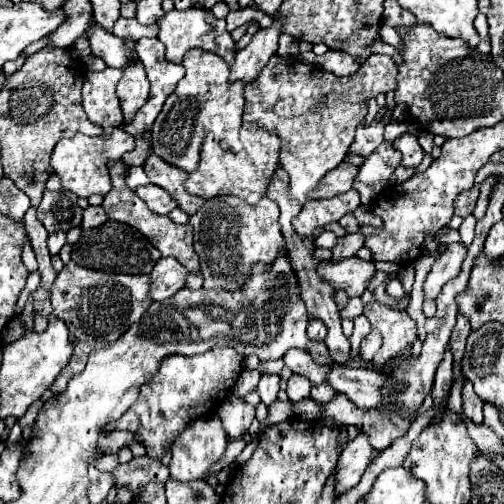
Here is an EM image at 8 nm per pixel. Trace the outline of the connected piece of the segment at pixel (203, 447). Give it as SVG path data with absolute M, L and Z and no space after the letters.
M217 415L201 417L197 421L193 421L193 425L189 425L185 431L179 433L179 437L175 439L175 443L171 447L171 453L173 453L171 463L169 463L171 477L181 483L203 479L203 475L207 475L211 471L211 467L221 459L221 455L225 453L225 447L227 447L227 433Z

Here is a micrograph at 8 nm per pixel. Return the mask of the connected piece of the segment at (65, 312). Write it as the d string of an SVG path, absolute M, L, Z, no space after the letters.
M73 261L65 263L65 267L61 269L61 273L57 273L57 279L51 287L51 303L53 303L53 313L59 315L59 319L63 319L71 329L75 349L67 367L59 373L59 377L51 385L53 393L65 391L69 379L83 371L87 355L95 347L103 347L103 343L115 341L121 333L125 333L133 323L137 323L143 317L143 313L151 305L149 287L151 287L149 275L103 273L79 267Z

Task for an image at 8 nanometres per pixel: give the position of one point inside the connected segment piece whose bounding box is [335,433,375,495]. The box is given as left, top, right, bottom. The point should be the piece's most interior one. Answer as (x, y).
(357, 455)

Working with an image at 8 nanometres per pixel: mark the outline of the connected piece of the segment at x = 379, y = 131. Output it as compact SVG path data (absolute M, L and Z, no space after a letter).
M385 105L385 115L381 119L373 119L369 125L359 125L355 141L349 147L349 155L369 157L381 143L383 143L383 129L391 119L391 107Z

